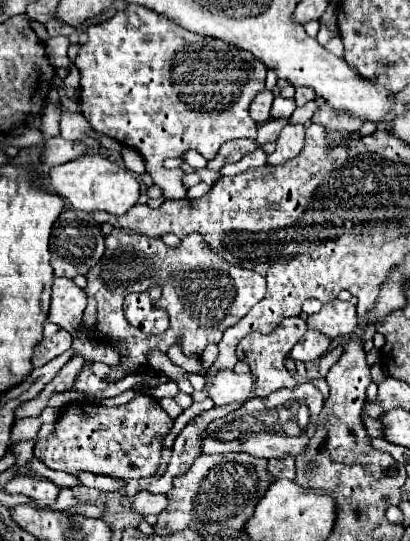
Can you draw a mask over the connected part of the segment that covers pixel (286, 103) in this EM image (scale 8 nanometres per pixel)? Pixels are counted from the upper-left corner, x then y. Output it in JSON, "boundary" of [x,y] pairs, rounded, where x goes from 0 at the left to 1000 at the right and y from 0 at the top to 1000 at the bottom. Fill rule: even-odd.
{"boundary":[[[671,179],[666,198],[661,198],[661,216],[666,220],[705,220],[705,213],[720,205],[720,187],[695,183],[695,179]]]}

